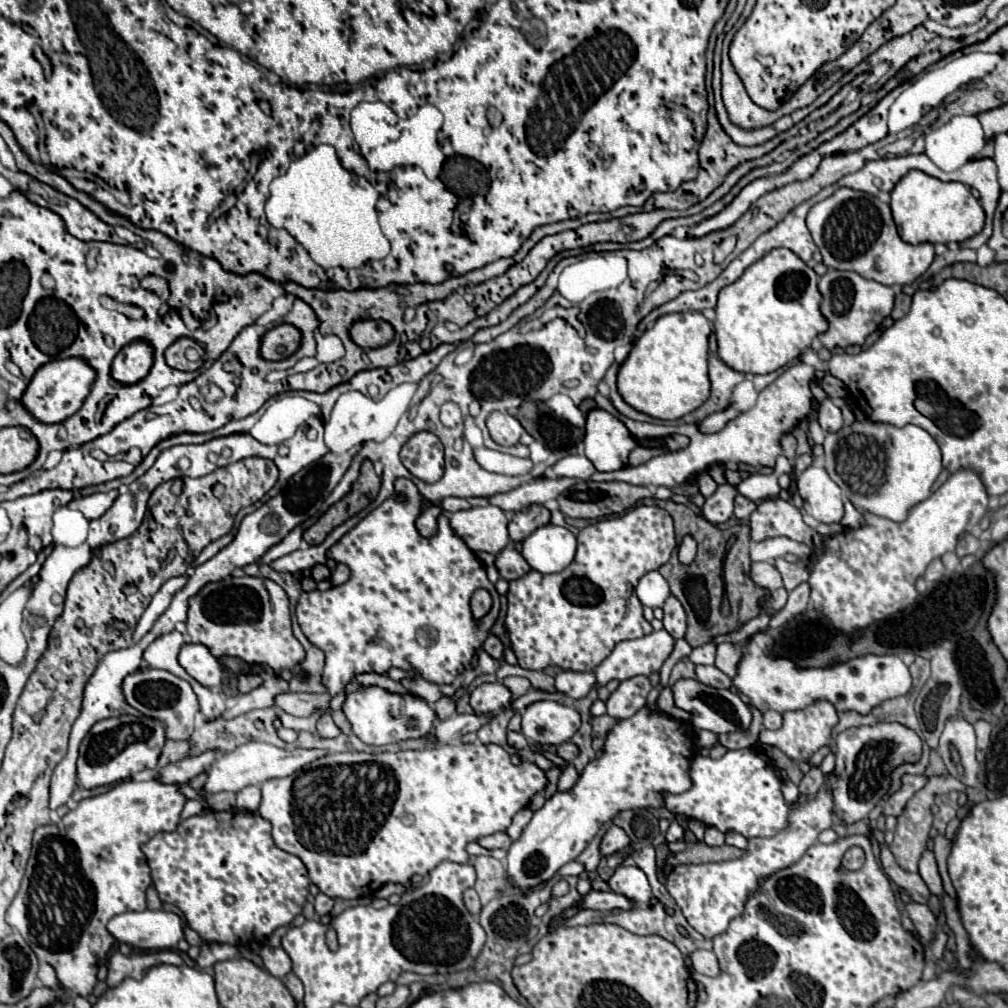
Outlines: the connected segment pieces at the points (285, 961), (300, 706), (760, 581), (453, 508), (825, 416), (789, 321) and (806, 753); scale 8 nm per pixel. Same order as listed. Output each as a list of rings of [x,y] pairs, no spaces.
[[[262,946],[260,950],[260,958],[264,962],[264,968],[276,976],[276,978],[284,978],[290,970],[292,970],[292,964],[290,964],[290,958],[288,954],[282,950],[282,948],[272,948],[272,946]]]
[[[284,692],[274,696],[274,706],[292,714],[292,716],[310,716],[316,708],[322,712],[328,712],[328,702],[330,694],[294,694],[294,692]]]
[[[752,562],[750,578],[754,580],[754,584],[758,584],[760,588],[766,588],[766,590],[782,588],[780,572],[770,562]]]
[[[456,496],[444,498],[440,506],[444,508],[444,512],[450,512],[450,514],[452,514],[452,512],[458,512],[458,510],[468,510],[468,508],[472,508],[466,498],[456,498]]]
[[[826,398],[820,404],[818,422],[820,422],[822,430],[826,430],[826,432],[838,432],[842,428],[842,412],[830,398]]]
[[[776,248],[768,252],[764,258],[754,262],[746,268],[746,272],[730,286],[724,286],[718,294],[718,306],[716,306],[716,320],[714,320],[714,334],[718,340],[718,356],[720,360],[734,368],[736,372],[744,374],[768,374],[784,364],[792,362],[800,356],[802,350],[810,348],[812,340],[826,332],[828,324],[822,318],[818,304],[820,304],[820,292],[816,288],[818,276],[816,272],[802,262],[794,252],[786,248]]]
[[[816,702],[804,710],[798,712],[786,712],[784,714],[784,726],[780,730],[762,730],[760,740],[766,744],[772,744],[780,748],[790,760],[810,760],[810,756],[820,750],[822,746],[828,746],[832,742],[832,728],[838,724],[838,714],[832,704],[828,702]]]

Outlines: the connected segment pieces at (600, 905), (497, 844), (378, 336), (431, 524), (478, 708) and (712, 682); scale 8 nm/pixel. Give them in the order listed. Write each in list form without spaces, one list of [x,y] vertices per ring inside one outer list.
[[[592,890],[588,896],[582,898],[582,904],[580,904],[580,908],[594,908],[594,910],[630,910],[634,906],[636,904],[630,898],[616,894],[612,890],[608,892]]]
[[[496,832],[492,836],[484,836],[482,840],[478,840],[478,844],[482,844],[484,848],[504,848],[504,850],[508,850],[512,840],[508,838],[506,832]]]
[[[358,320],[350,328],[350,338],[362,348],[380,348],[394,338],[394,328],[384,320]]]
[[[432,505],[416,520],[416,528],[421,536],[432,537],[437,532],[437,518],[442,513],[439,505]]]
[[[480,684],[472,694],[470,694],[470,704],[474,712],[496,712],[504,706],[508,706],[512,700],[512,692],[502,684]]]
[[[696,666],[696,678],[698,678],[698,682],[712,686],[712,688],[730,688],[732,686],[732,680],[716,666]]]

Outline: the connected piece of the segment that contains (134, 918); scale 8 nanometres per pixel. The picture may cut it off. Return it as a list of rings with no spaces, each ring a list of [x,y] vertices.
[[[164,910],[124,912],[108,922],[108,932],[138,950],[174,950],[182,938],[182,920]]]

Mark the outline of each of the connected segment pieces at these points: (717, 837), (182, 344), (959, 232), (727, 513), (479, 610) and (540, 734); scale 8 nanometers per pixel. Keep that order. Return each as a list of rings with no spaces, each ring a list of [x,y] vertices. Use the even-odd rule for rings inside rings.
[[[707,827],[704,834],[704,842],[710,846],[722,846],[725,844],[725,834],[714,827]]]
[[[180,338],[180,340],[176,340],[166,352],[164,352],[164,358],[166,358],[166,364],[170,364],[170,368],[176,368],[176,370],[184,370],[184,372],[194,372],[194,370],[198,370],[200,366],[202,366],[202,346],[198,344],[198,342],[194,342],[194,340],[190,340],[190,338]],[[188,348],[194,348],[198,354],[200,354],[200,358],[196,360],[196,362],[192,362],[192,360],[188,360],[186,358],[186,350]]]
[[[910,170],[892,190],[892,216],[904,242],[962,242],[984,228],[984,210],[970,188],[960,182],[942,182],[920,170]]]
[[[732,484],[718,486],[718,490],[710,498],[706,498],[706,502],[702,506],[702,516],[714,524],[726,522],[734,512],[734,496],[736,494],[738,494],[738,490]]]
[[[476,590],[474,596],[472,596],[470,606],[472,606],[474,620],[482,620],[492,608],[492,598],[490,598],[490,594],[486,590]]]
[[[540,700],[522,714],[522,734],[542,746],[560,746],[580,728],[580,714],[566,704]]]

